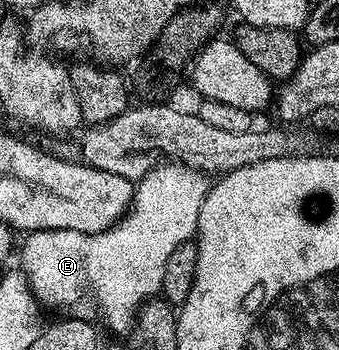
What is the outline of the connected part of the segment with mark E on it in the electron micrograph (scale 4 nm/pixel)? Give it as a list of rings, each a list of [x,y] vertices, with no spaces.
[[[162,163],[137,182],[130,212],[110,229],[27,232],[20,272],[39,306],[59,309],[59,314],[78,319],[91,301],[98,305],[103,323],[112,332],[129,334],[138,310],[162,292],[168,255],[197,234],[200,207],[210,186],[207,174],[201,171],[191,171],[178,163]]]

